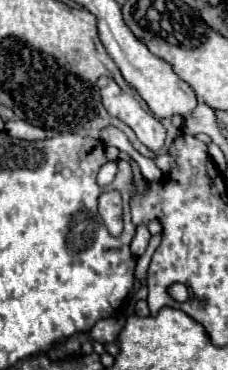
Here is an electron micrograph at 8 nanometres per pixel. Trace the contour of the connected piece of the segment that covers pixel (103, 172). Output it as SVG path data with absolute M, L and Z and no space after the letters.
M106 163L102 169L100 169L100 173L97 174L97 183L98 185L108 185L110 184L116 174L118 172L118 169L116 169L116 165L112 165L112 163Z

